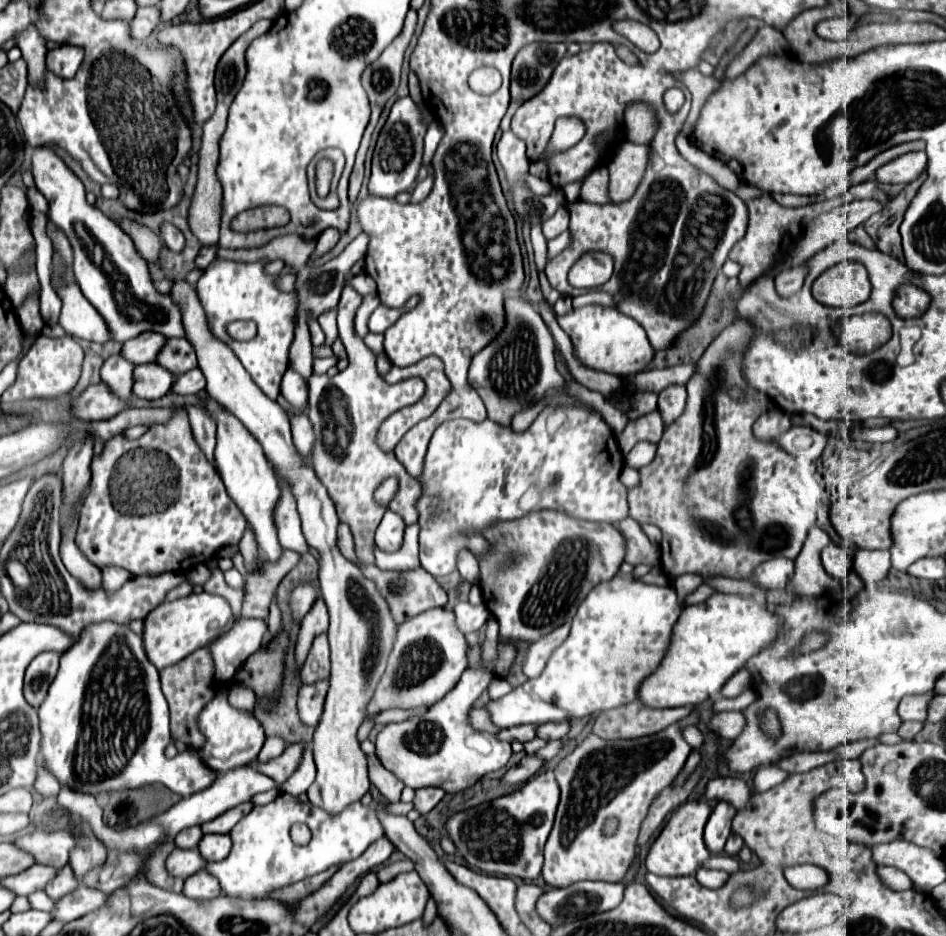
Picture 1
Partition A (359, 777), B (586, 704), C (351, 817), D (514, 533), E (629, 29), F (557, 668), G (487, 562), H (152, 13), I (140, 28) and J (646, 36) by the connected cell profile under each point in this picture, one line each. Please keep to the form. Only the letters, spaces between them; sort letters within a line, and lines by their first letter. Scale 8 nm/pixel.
A
B F
C
D G
E J
H I

